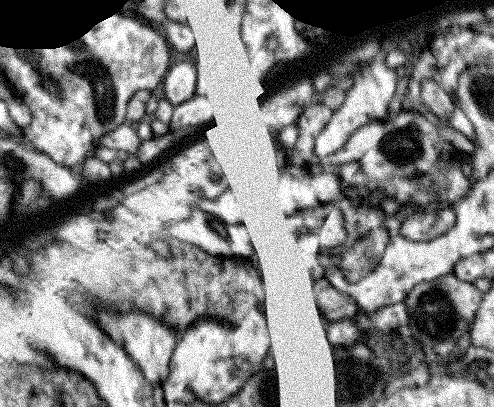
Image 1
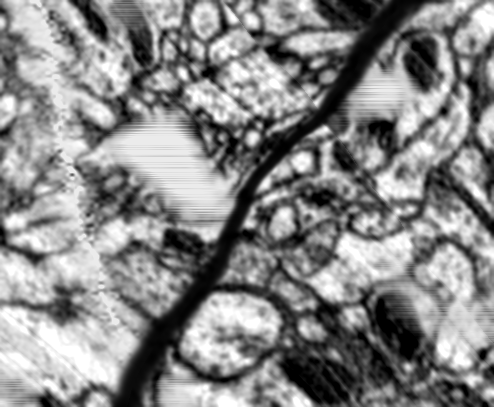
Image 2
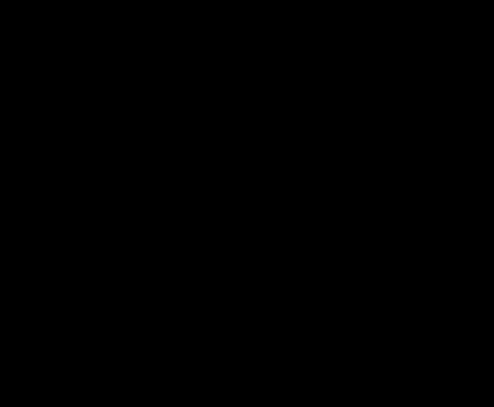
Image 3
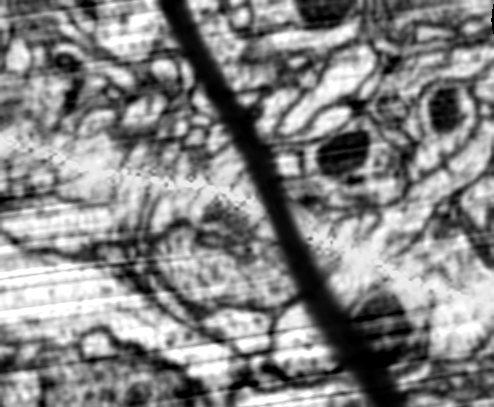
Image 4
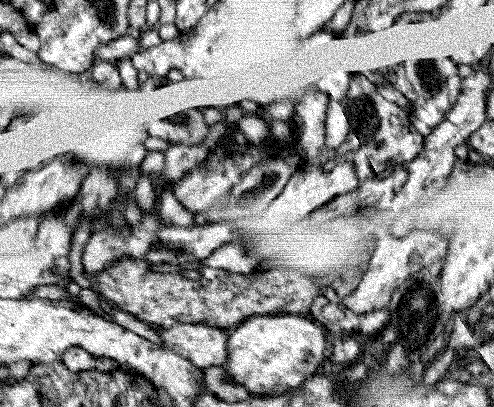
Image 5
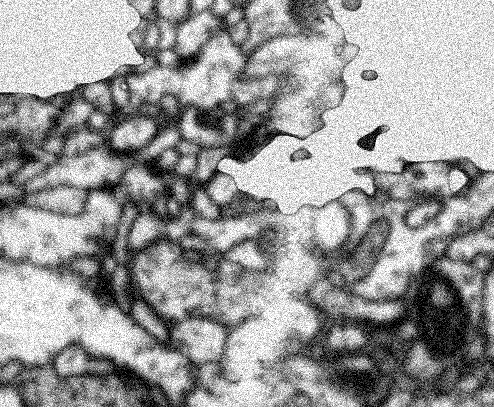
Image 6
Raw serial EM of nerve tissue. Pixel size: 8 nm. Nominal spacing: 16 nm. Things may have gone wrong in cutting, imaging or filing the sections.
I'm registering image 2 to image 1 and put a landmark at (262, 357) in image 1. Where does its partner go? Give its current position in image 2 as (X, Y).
(278, 336)

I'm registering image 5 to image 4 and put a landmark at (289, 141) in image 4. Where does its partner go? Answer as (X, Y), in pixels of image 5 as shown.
(341, 151)

